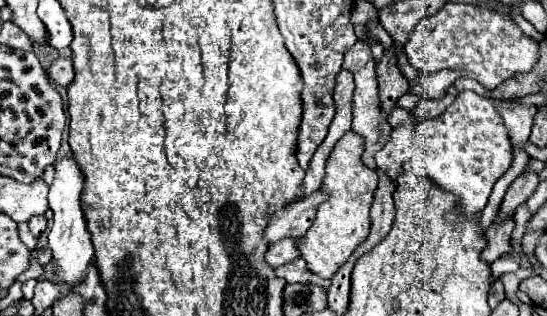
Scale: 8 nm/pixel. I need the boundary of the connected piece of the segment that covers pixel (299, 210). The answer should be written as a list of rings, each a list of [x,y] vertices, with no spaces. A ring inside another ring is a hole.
[[[316,190],[310,196],[302,198],[300,202],[294,202],[290,206],[286,206],[284,210],[276,212],[274,220],[270,220],[270,224],[264,232],[266,238],[270,240],[270,244],[274,244],[286,236],[304,236],[314,222],[316,208],[326,198],[328,198],[328,194],[324,190]]]

